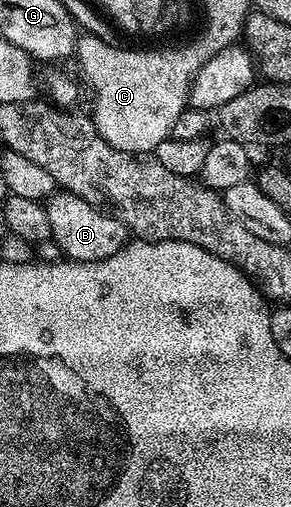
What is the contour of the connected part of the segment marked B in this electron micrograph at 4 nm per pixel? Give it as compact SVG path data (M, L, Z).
M58 192L45 205L51 239L61 248L63 255L75 262L99 262L115 255L129 241L130 233L125 224L106 211L88 204L75 194Z

